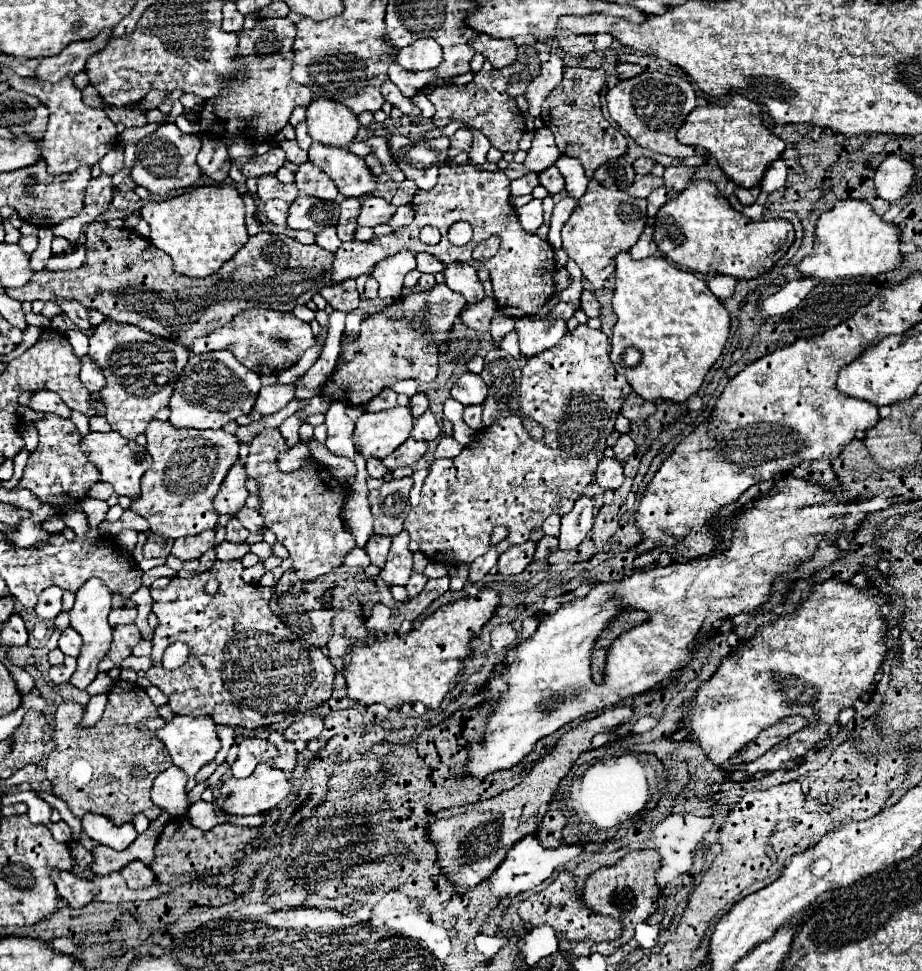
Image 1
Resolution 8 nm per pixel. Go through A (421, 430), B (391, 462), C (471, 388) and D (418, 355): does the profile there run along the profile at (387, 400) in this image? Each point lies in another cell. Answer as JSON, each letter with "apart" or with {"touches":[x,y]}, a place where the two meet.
{"A":"apart","B":"apart","C":"apart","D":{"touches":[375,395]}}

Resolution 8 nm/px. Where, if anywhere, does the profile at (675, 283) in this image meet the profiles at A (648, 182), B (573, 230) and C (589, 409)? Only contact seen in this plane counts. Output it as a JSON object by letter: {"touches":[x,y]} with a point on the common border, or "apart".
{"A":"apart","B":{"touches":[616,256]},"C":{"touches":[619,373]}}

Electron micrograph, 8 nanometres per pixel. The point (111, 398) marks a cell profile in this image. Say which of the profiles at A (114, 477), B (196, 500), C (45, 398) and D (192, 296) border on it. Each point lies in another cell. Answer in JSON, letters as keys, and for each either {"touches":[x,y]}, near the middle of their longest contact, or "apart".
{"A":{"touches":[123,435]},"B":{"touches":[148,424]},"C":"apart","D":{"touches":[149,331]}}

